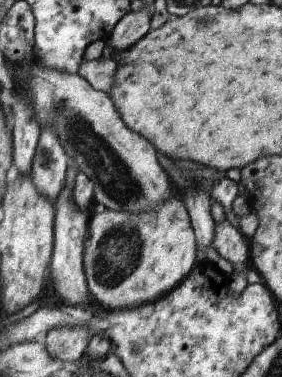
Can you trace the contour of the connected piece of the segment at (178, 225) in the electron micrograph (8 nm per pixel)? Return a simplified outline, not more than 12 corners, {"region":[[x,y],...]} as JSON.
{"region":[[100,208],[86,287],[109,313],[161,299],[195,267],[189,213]]}

